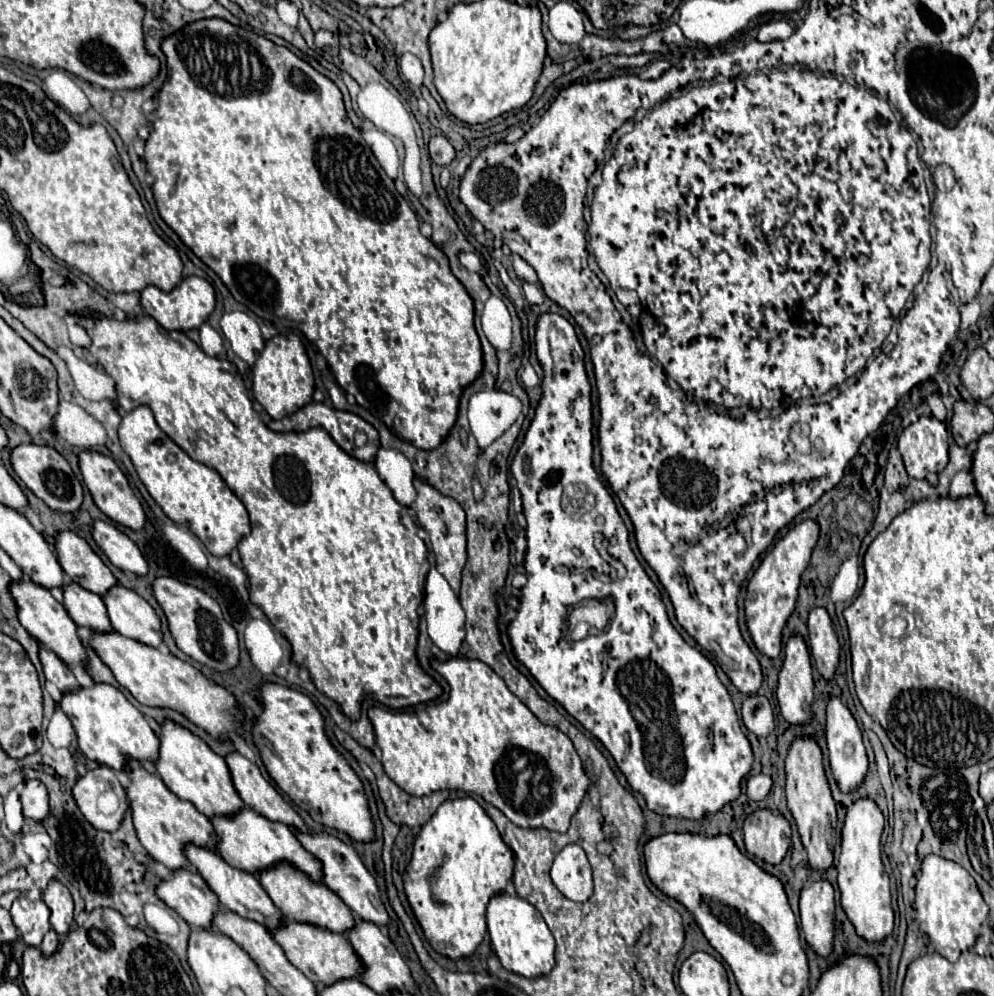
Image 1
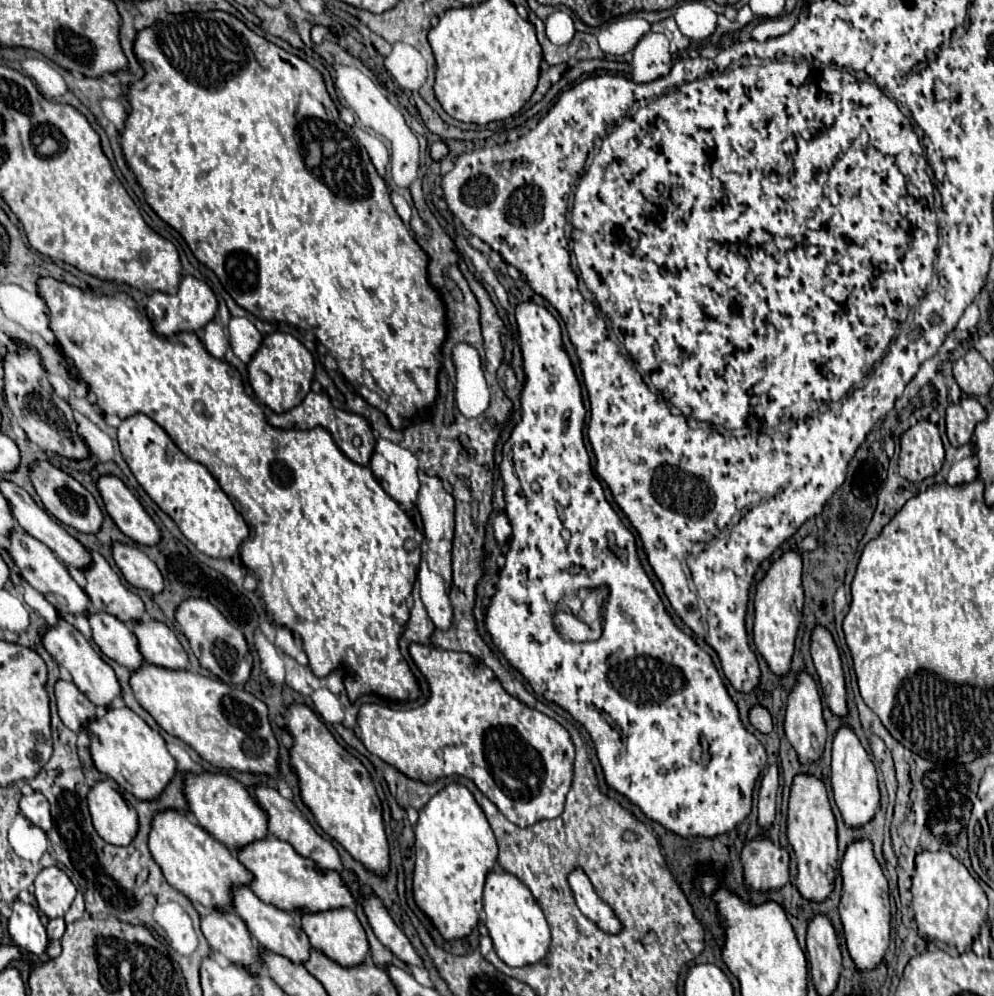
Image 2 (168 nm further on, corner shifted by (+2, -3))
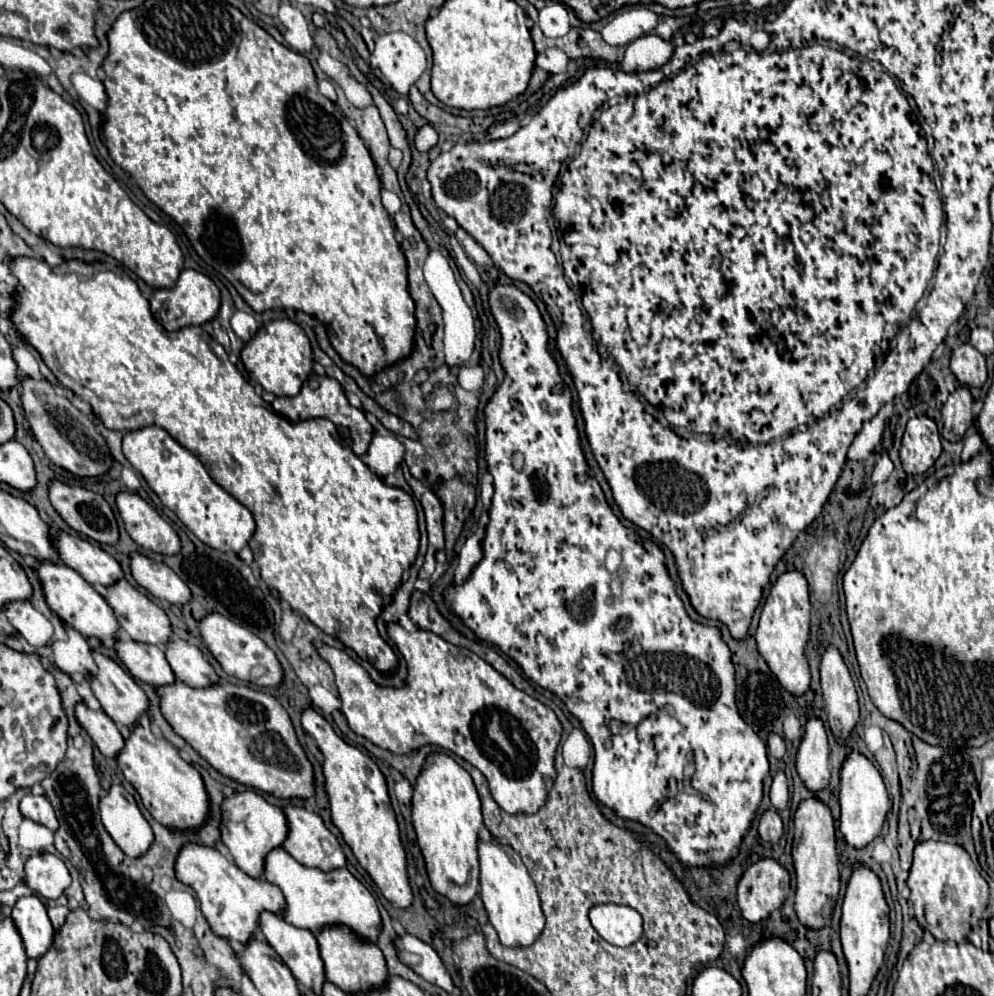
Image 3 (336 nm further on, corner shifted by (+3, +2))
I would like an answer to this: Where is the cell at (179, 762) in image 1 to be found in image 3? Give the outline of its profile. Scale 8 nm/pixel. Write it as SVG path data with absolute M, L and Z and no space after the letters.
M248 790L224 798L222 818L222 842L230 850L236 866L252 878L262 878L266 856L272 850L282 848L284 840L288 838L288 820L284 812L278 806L268 804L260 794Z

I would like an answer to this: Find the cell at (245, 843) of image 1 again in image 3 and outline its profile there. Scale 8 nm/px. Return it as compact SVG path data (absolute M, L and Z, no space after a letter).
M284 848L272 850L264 864L264 878L276 884L286 898L284 920L296 928L320 932L330 926L348 926L360 940L376 942L382 932L382 918L374 896L364 884L360 884L346 868L322 872L316 868L302 866Z

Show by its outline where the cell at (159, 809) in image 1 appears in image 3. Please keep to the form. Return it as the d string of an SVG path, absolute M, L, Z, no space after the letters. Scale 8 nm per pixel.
M200 844L184 846L176 858L176 876L180 882L194 888L202 914L212 932L230 942L248 944L252 938L258 936L262 912L282 914L286 908L286 900L278 886L266 880L250 878L236 864L232 864L222 852L208 846Z

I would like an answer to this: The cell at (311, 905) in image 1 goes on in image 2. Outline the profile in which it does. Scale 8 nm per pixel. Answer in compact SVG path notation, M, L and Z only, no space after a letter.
M329 909L329 911L319 911L319 913L299 913L299 921L301 921L301 929L307 933L311 947L323 951L327 957L335 959L337 963L345 965L345 967L353 967L365 961L365 955L369 953L369 943L365 937L365 929L359 923L357 915L347 909Z

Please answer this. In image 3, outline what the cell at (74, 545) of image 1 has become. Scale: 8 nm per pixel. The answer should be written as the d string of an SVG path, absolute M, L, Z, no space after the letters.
M120 580L116 586L106 588L106 596L104 598L112 606L116 618L120 618L120 626L126 632L126 636L130 636L134 642L166 648L172 640L176 640L176 632L174 632L174 628L172 628L170 618L166 616L166 612L162 608L158 608L152 600L148 600L144 594L140 594L126 580Z

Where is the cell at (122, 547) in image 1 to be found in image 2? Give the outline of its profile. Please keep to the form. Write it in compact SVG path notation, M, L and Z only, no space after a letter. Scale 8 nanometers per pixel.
M115 541L111 553L129 585L137 589L149 589L153 593L163 591L163 577L157 571L157 565L141 549Z

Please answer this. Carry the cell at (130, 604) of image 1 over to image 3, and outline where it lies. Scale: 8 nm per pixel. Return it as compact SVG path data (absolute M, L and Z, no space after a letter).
M176 640L164 652L166 652L166 658L172 670L184 684L192 688L210 688L220 682L220 676L214 672L210 662L204 658L200 648L184 640Z

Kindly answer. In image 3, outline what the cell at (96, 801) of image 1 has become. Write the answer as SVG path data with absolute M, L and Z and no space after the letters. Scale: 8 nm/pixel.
M112 786L108 796L100 800L100 814L108 834L126 856L140 858L150 850L154 832L142 816L136 800L134 806L126 800L122 786Z

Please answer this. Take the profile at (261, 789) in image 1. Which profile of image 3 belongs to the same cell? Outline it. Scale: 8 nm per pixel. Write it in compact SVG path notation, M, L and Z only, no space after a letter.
M296 806L284 808L284 814L286 814L288 826L290 826L290 834L288 834L286 842L284 842L284 850L286 850L294 860L298 860L298 862L304 864L304 866L318 868L318 870L322 870L322 872L332 872L332 870L344 868L346 858L344 858L342 846L338 844L336 836L324 826L322 818L318 818L314 812L310 812L310 810L306 810L306 808L296 808Z

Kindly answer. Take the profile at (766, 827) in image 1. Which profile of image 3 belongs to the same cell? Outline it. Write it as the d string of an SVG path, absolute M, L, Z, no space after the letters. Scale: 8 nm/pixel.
M760 860L746 868L738 884L738 906L742 916L756 924L782 906L790 892L790 876L776 860Z

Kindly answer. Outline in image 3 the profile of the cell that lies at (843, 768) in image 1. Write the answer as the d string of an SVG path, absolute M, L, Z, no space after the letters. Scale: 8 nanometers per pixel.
M852 752L842 764L842 772L840 772L840 808L842 808L840 832L844 834L848 846L856 850L868 846L882 832L890 806L892 802L888 798L880 772L866 756Z

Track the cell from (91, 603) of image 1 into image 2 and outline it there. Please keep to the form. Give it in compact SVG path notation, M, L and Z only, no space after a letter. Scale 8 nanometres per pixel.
M89 611L85 617L91 625L93 641L109 659L117 661L129 671L135 671L143 663L141 653L137 651L137 639L133 639L133 631L129 629L129 625L109 613Z

